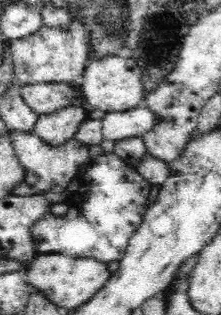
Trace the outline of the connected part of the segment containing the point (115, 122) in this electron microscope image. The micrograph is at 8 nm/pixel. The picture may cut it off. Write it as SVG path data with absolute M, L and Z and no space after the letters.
M140 105L128 111L107 112L100 121L103 122L104 138L114 142L128 137L143 137L146 131L151 131L159 123L159 118Z

